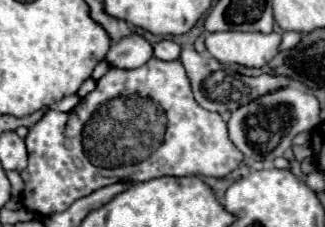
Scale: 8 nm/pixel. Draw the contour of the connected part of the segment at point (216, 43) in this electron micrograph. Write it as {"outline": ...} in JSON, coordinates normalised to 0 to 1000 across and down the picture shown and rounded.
{"outline":[[[649,141],[631,150],[637,220],[680,282],[742,282],[766,300],[815,291],[865,194],[865,150],[828,141]]]}

